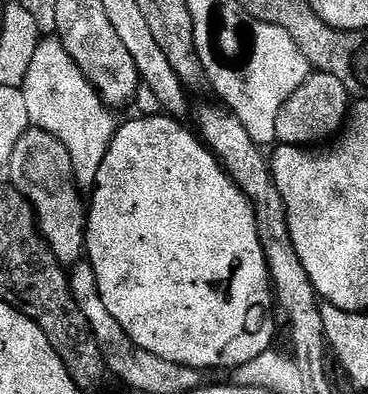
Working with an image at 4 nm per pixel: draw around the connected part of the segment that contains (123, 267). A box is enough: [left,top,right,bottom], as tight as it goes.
[86,114,276,370]

